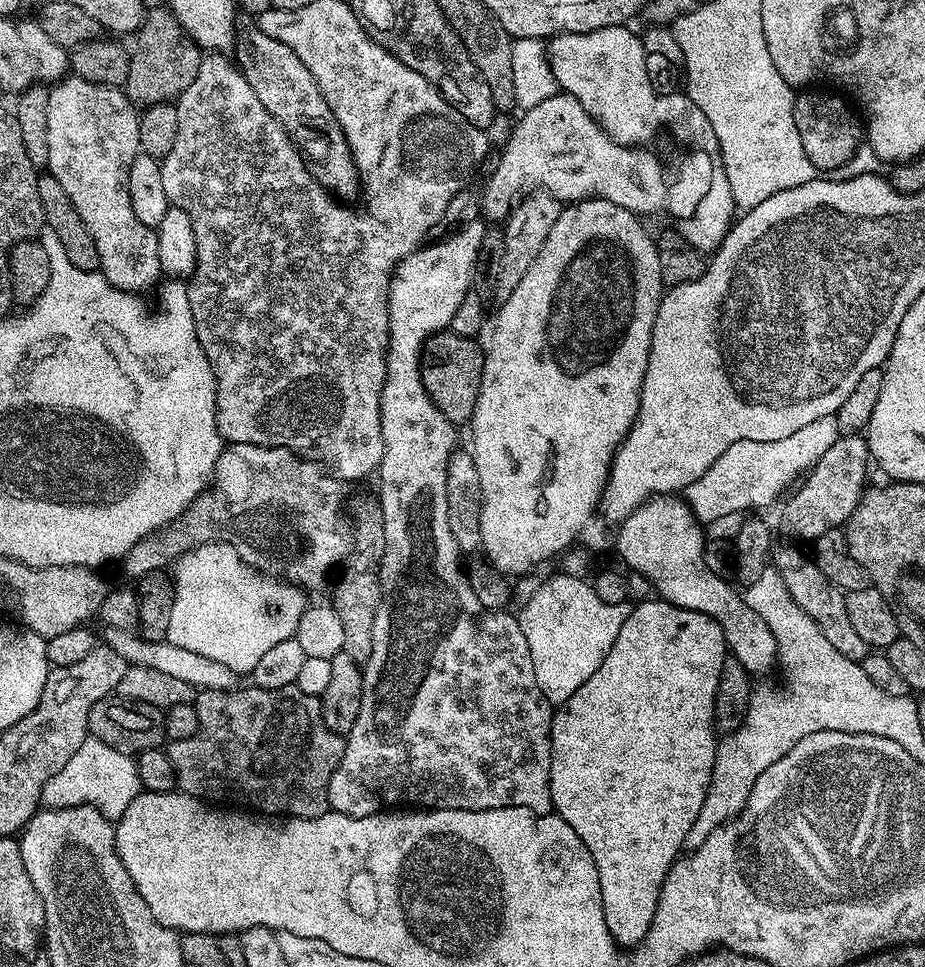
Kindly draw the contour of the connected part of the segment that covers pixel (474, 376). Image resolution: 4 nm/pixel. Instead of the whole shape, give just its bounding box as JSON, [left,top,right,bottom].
[420,330,485,425]

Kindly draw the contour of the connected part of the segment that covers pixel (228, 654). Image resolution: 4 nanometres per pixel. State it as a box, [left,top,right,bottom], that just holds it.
[168,542,306,674]

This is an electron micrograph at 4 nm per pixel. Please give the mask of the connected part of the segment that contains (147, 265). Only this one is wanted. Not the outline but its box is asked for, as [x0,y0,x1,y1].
[47,74,162,294]

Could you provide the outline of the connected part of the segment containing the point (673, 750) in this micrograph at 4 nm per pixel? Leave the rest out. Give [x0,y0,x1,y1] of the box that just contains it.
[550,598,726,946]

